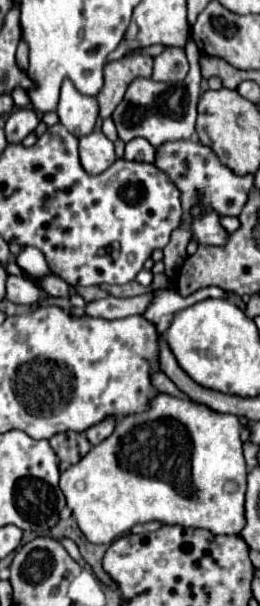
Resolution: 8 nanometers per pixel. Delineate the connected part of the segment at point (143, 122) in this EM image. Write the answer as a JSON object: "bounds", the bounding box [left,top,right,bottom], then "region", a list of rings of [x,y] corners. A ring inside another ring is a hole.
{"bounds":[112,37,200,147],"region":[[[190,37],[186,43],[186,53],[190,59],[190,71],[184,81],[178,83],[162,83],[148,77],[138,77],[128,85],[128,91],[120,105],[114,109],[112,119],[118,131],[118,137],[126,143],[134,137],[144,137],[154,147],[166,143],[166,141],[178,141],[178,139],[190,139],[196,125],[196,105],[200,99],[200,67],[198,57],[200,51]],[[194,59],[194,61],[192,61]]]}

